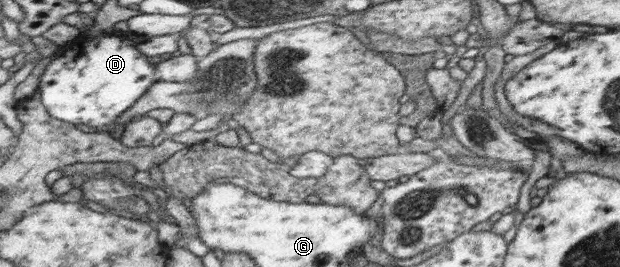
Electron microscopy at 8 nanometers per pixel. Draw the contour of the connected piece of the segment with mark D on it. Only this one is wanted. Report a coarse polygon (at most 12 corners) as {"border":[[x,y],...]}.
{"border":[[134,33],[80,38],[38,85],[48,114],[111,132],[158,80]]}

